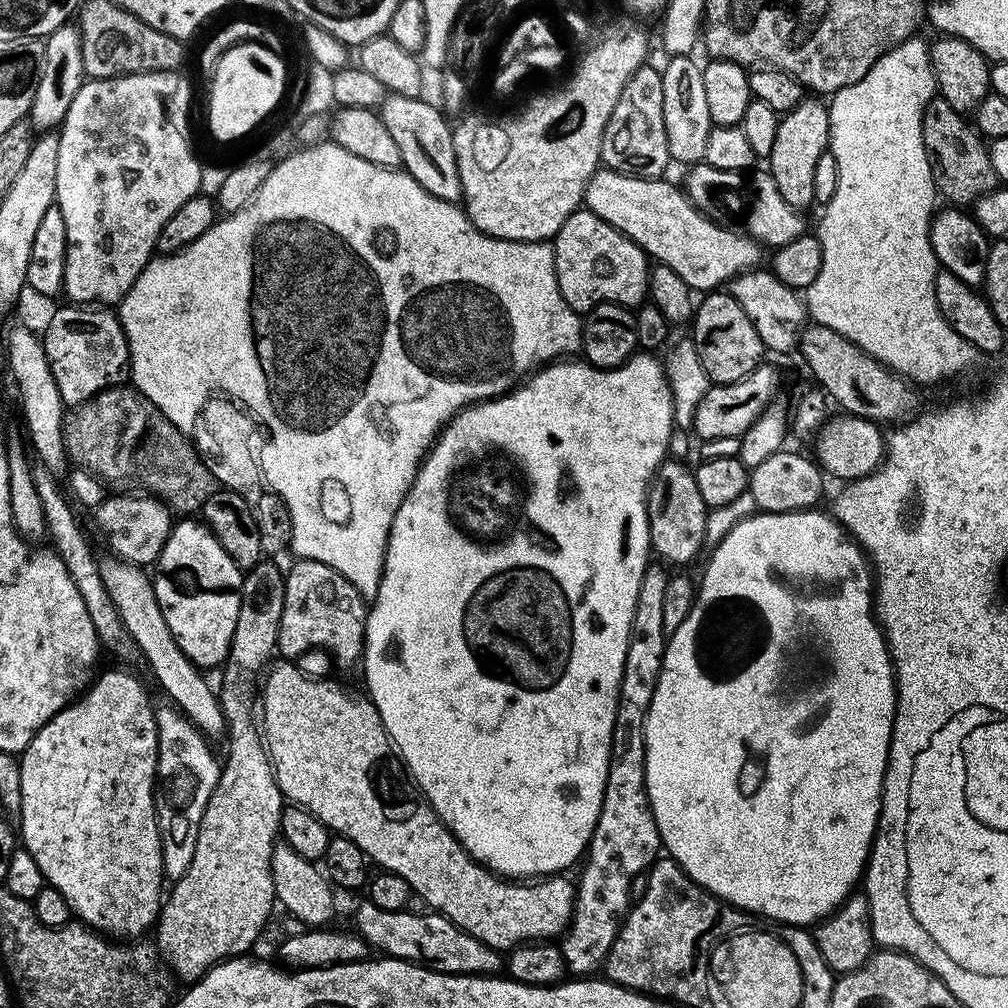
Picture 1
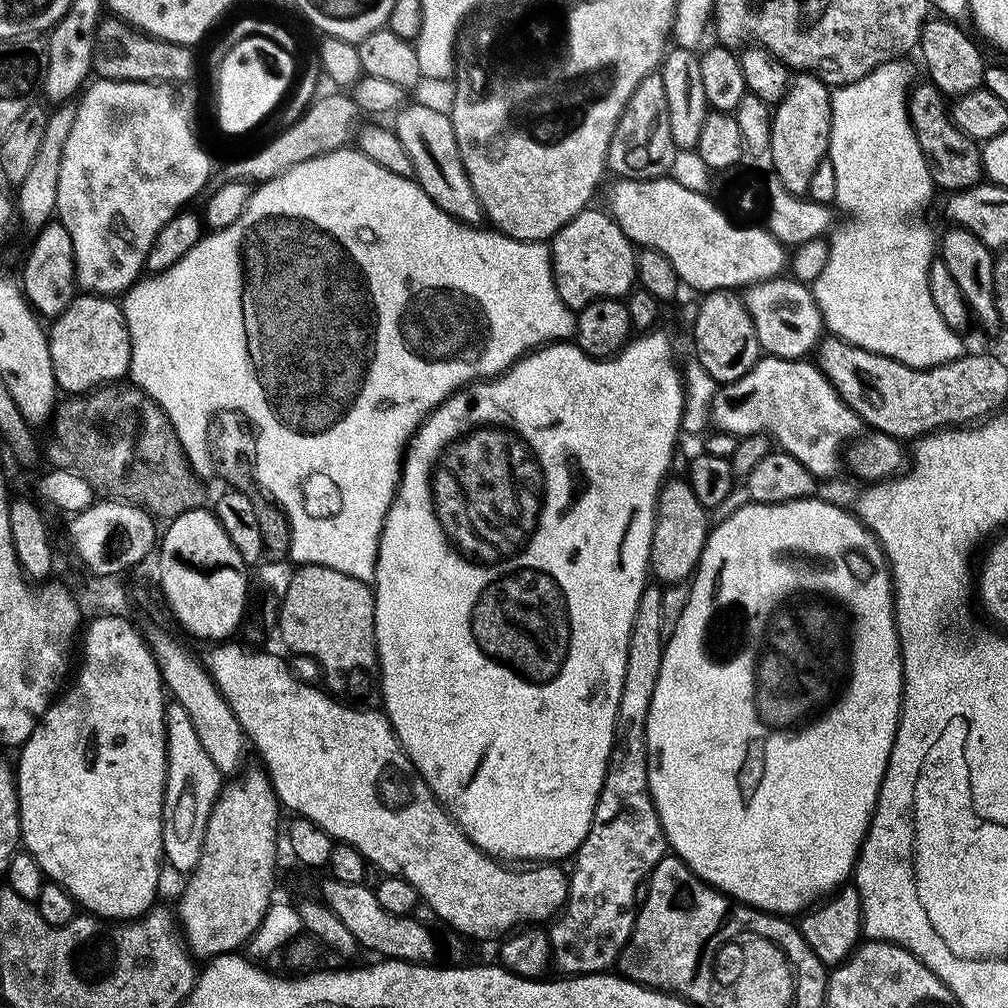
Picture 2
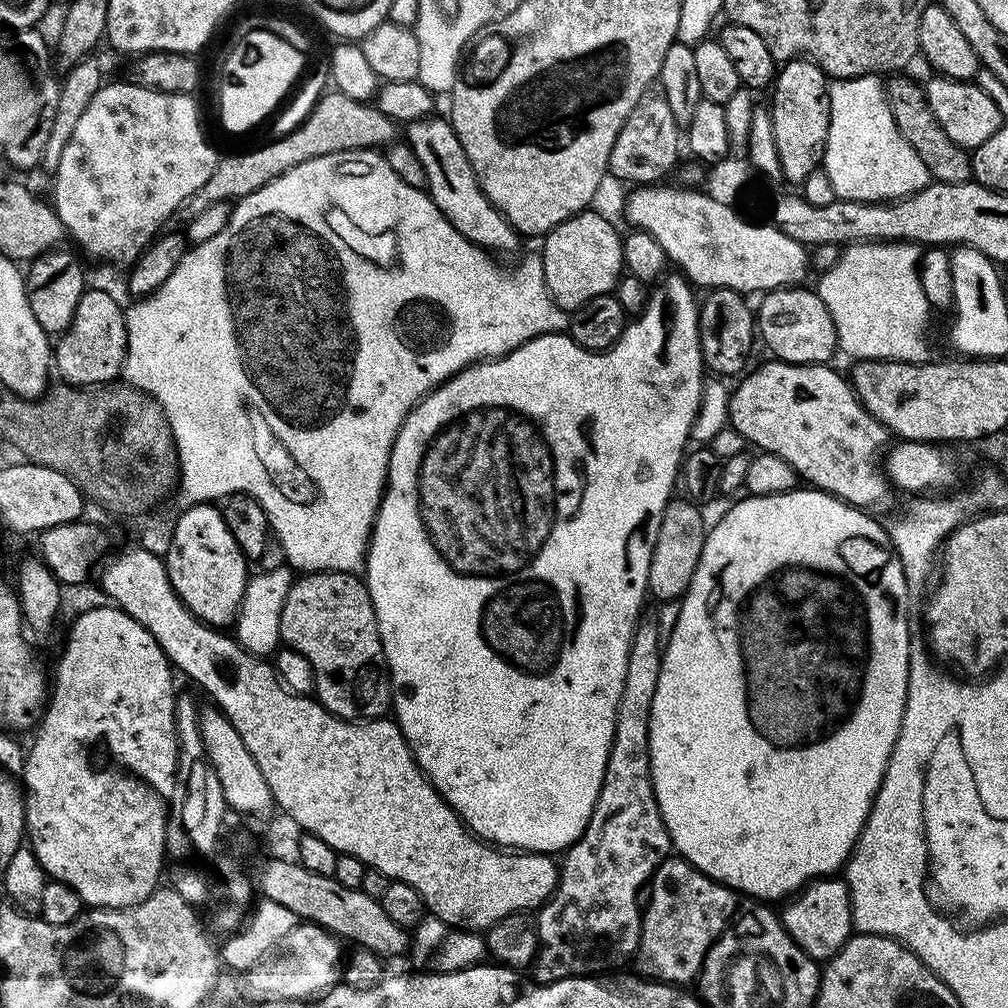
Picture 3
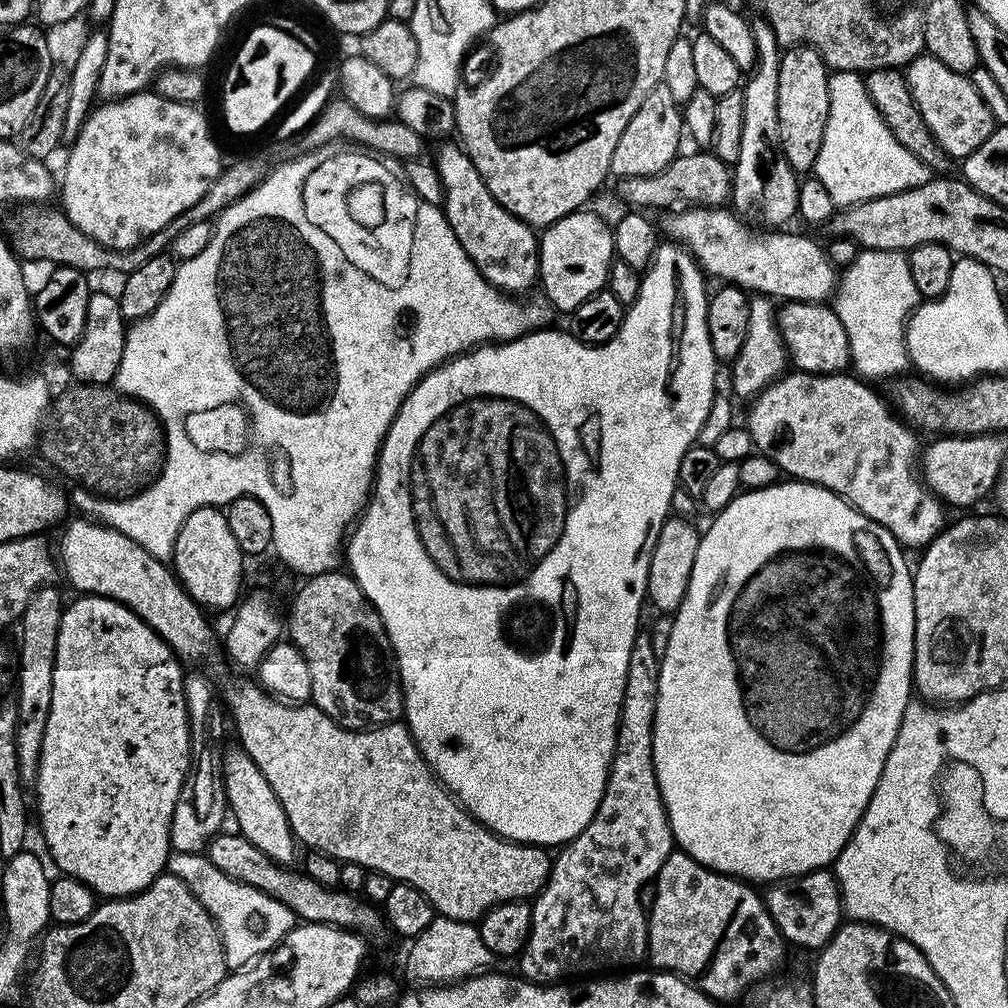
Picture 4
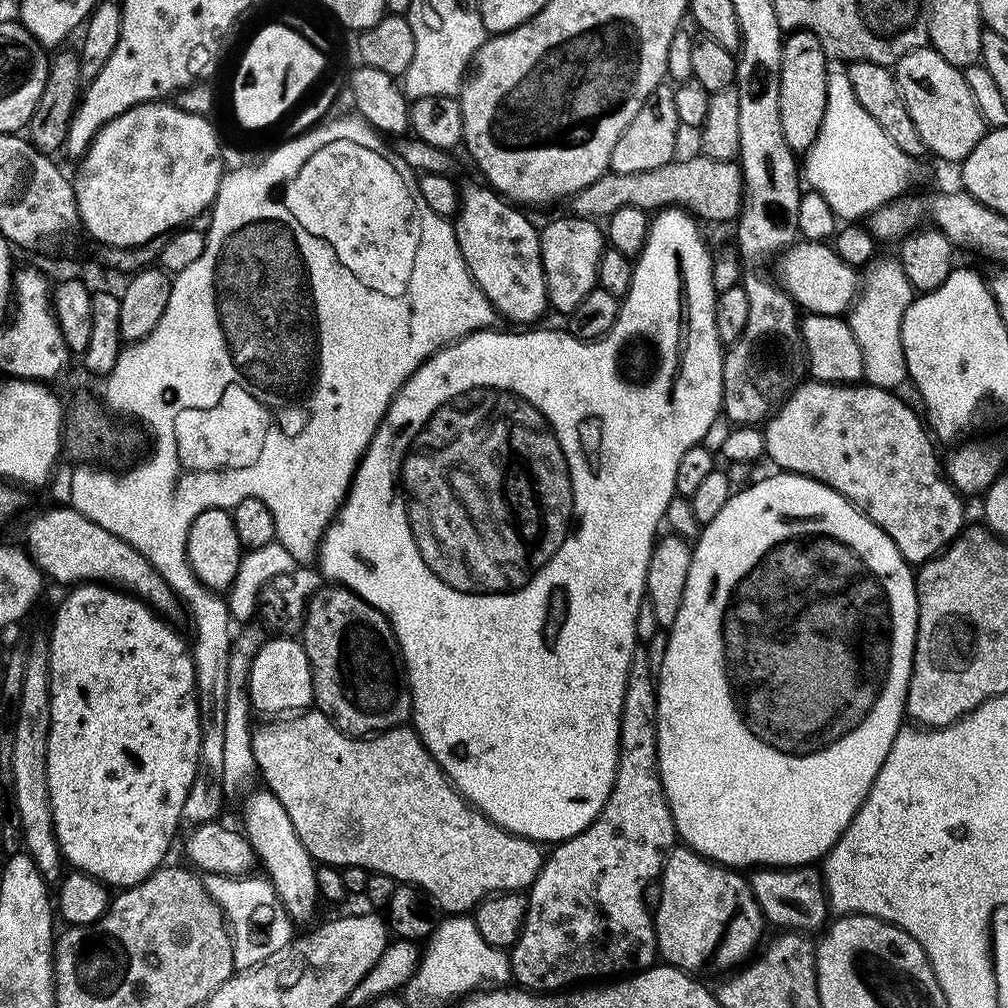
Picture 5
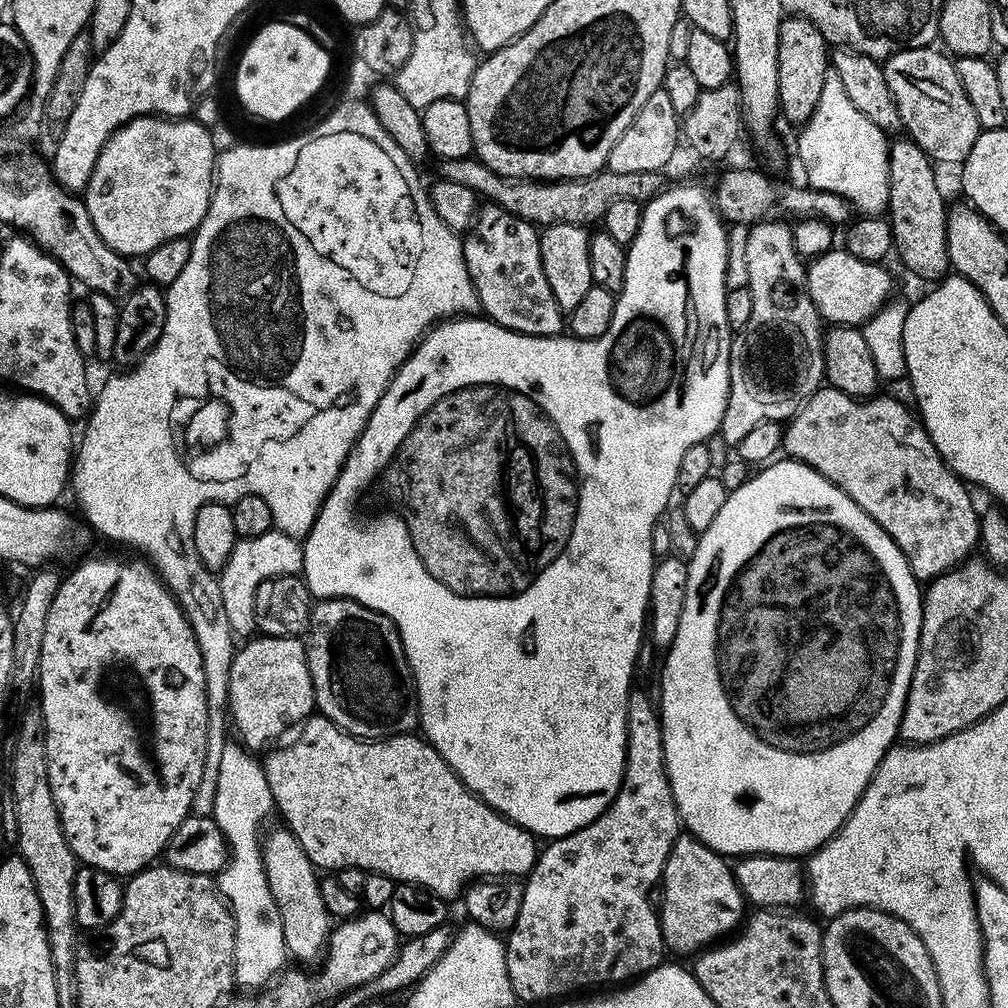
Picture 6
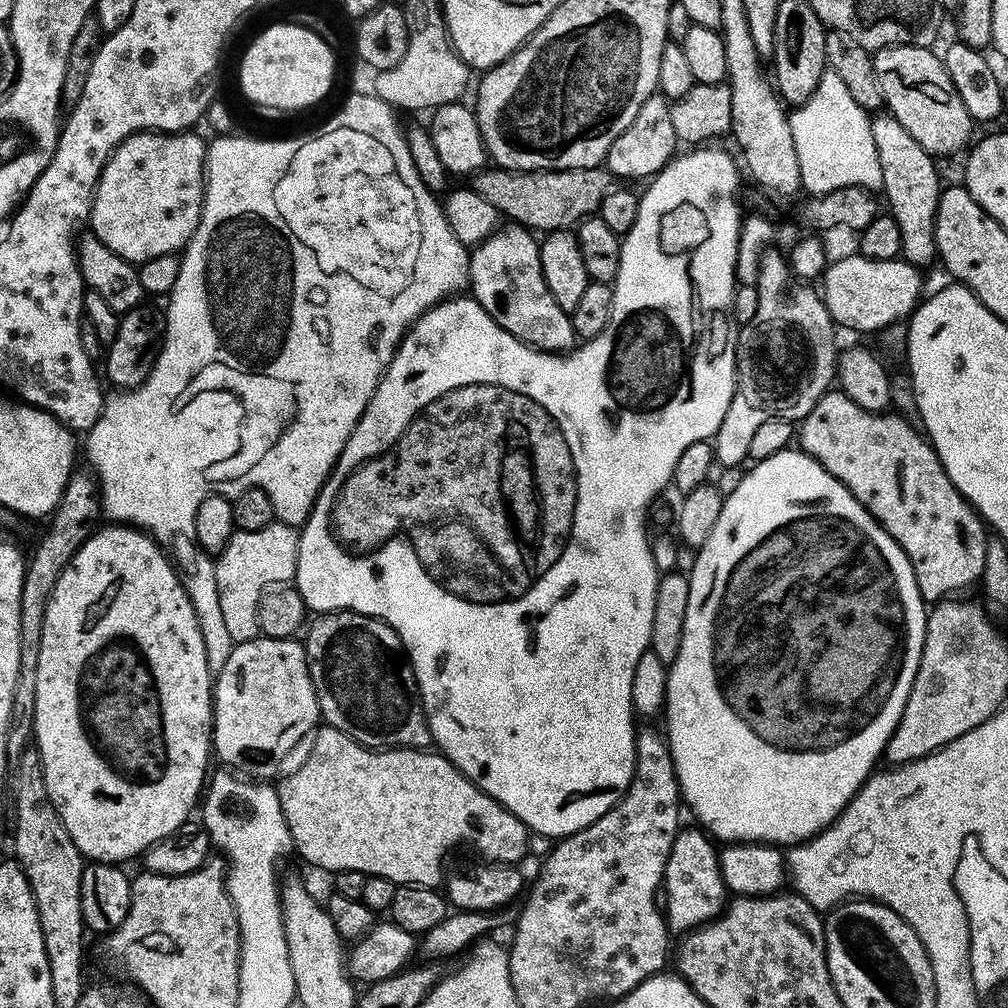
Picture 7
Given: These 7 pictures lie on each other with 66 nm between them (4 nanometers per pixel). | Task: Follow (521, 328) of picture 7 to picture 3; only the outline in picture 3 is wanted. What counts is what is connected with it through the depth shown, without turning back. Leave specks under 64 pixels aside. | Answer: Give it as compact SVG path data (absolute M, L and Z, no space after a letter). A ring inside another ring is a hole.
M425 118L415 120L407 125L407 144L418 154L418 162L422 162L422 170L426 170L426 189L429 198L438 206L438 210L471 244L489 253L521 251L521 233L512 227L511 222L498 211L486 198L470 162L466 158L466 150L462 150L462 142L458 142L458 134L454 134L451 123L447 119L434 120Z

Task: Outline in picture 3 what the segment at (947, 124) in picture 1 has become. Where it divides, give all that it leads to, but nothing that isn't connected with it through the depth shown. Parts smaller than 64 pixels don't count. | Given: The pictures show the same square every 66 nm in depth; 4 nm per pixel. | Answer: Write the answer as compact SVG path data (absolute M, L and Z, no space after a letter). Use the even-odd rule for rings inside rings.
M892 74L886 80L888 105L902 138L906 138L906 142L914 146L914 154L918 154L918 158L926 162L926 170L933 181L942 184L969 183L972 180L972 157L969 149L958 146L958 142L950 142L946 130L938 126L938 118L934 118L930 110L923 87L904 75L908 74Z

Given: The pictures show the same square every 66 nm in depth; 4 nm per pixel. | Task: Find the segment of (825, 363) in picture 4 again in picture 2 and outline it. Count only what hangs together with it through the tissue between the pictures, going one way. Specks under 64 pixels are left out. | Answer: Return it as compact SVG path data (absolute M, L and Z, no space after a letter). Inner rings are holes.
M791 278L763 280L743 289L742 299L756 327L761 349L767 355L798 360L807 357L807 352L811 353L820 343L825 331L824 319L809 285Z

